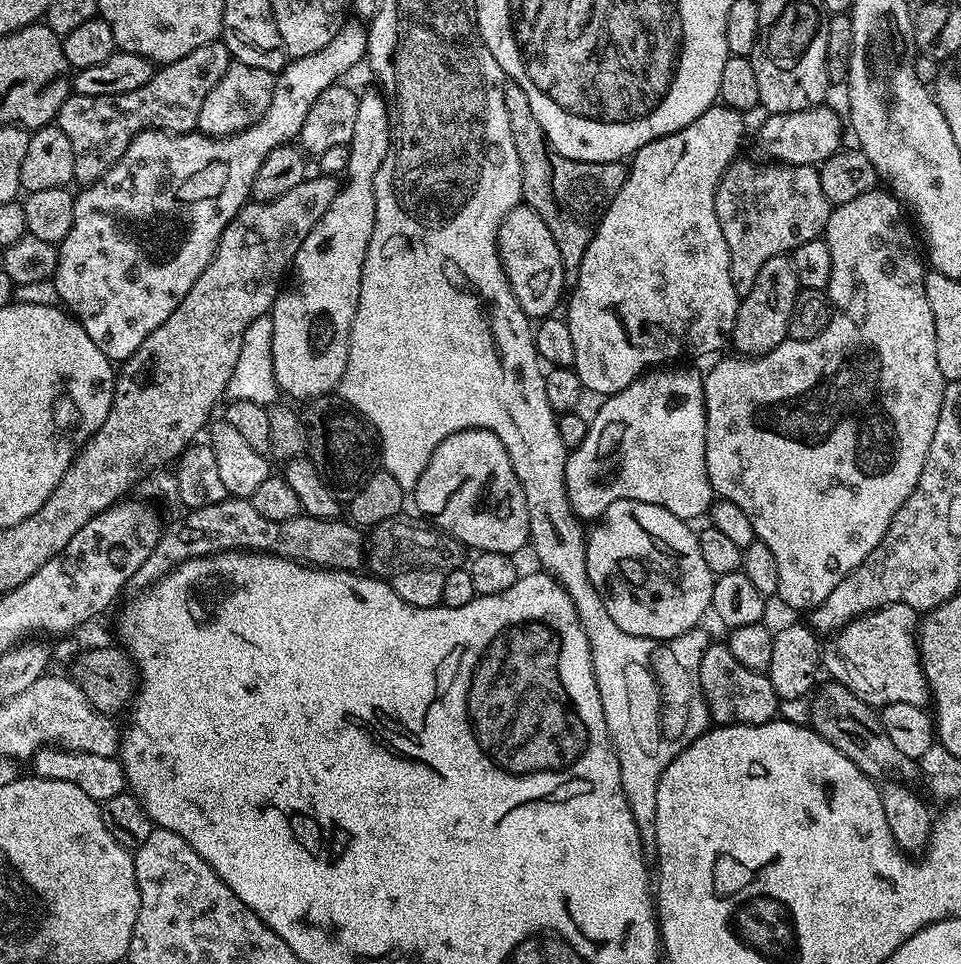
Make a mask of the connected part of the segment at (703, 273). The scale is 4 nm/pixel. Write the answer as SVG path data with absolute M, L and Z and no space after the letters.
M723 106L707 108L699 118L690 122L690 126L642 146L636 151L636 155L631 157L626 182L622 190L618 190L608 209L604 211L604 217L600 219L600 225L590 246L586 246L586 258L582 258L578 282L567 297L569 300L566 321L571 341L574 342L574 371L585 389L596 391L607 398L616 392L626 390L630 382L637 380L653 366L664 366L669 362L679 361L676 360L679 356L708 356L711 352L718 351L723 344L729 343L741 297L737 296L734 282L730 278L730 250L726 246L726 238L722 238L722 226L718 226L718 214L714 210L714 194L721 174L733 159L732 151L736 148L736 139L744 132L744 124L740 120L743 120L741 113L733 112L730 108Z

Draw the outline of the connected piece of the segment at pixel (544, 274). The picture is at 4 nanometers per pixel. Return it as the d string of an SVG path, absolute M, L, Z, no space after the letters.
M517 206L505 214L496 231L496 253L500 256L510 290L524 313L530 318L551 317L556 312L560 295L562 300L566 292L564 267L558 246L554 246L554 237L533 208Z

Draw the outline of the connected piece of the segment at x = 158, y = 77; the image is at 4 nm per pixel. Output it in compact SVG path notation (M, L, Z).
M223 39L190 50L186 58L157 67L144 86L126 94L113 96L78 96L69 94L62 102L54 121L55 127L70 138L70 150L74 150L74 177L87 186L99 180L112 165L119 163L128 143L139 132L163 130L173 134L191 132L196 128L198 114L202 114L202 102L206 94L214 90L218 78L228 69L230 57Z

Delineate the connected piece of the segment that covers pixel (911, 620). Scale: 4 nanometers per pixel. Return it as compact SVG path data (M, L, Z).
M905 604L880 608L867 618L843 629L832 645L822 652L822 664L836 682L845 680L862 702L879 710L894 702L910 702L910 706L925 707L930 700L930 687L922 663L918 643L918 613Z

